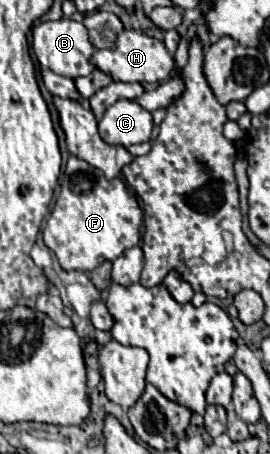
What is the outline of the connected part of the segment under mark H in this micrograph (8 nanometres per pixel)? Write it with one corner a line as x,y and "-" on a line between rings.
123,30
115,38
115,48
103,48
95,50
91,56
91,64
111,76
115,82
141,82
141,84
157,84
171,76
173,70
173,58
167,52
165,44
135,30

